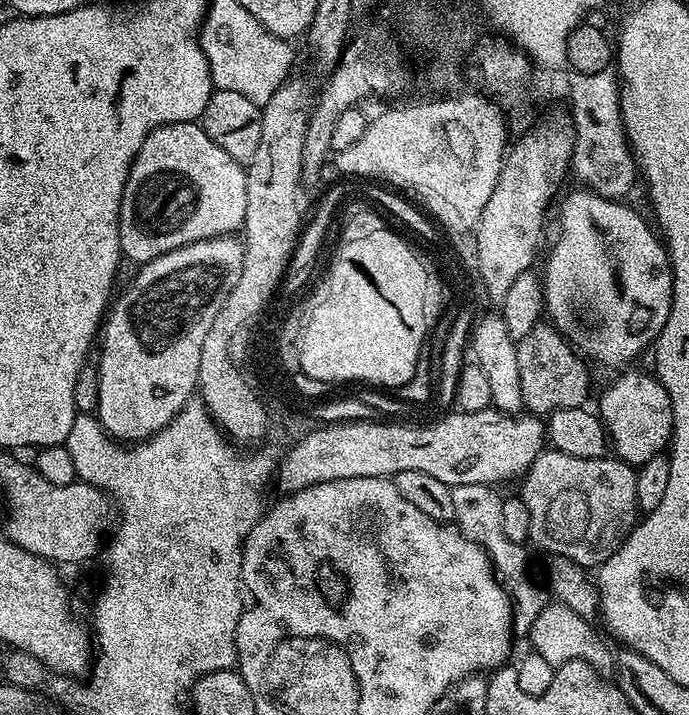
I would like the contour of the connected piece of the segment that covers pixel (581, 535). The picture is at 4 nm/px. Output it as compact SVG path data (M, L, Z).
M545 450L540 453L538 459L528 467L528 471L524 473L519 481L520 489L518 495L520 499L526 502L526 506L530 510L530 526L532 527L531 539L537 540L542 547L545 548L545 553L554 556L565 556L574 562L578 562L586 570L595 569L597 566L604 564L606 558L610 558L610 554L614 554L614 550L618 550L618 546L624 540L624 537L632 531L638 520L638 509L636 507L636 474L637 469L631 464L625 464L619 458L574 458L570 454L562 454L555 450Z

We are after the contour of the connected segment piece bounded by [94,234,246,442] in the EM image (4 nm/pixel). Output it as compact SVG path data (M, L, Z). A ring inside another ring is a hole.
M232 234L170 250L143 265L140 273L133 278L132 285L121 294L120 301L111 305L102 328L104 345L100 348L98 406L94 415L113 440L149 440L193 399L200 382L198 362L202 362L202 342L206 342L206 330L210 330L210 322L214 322L222 306L226 306L226 298L230 298L234 286L238 286L238 278L242 278L245 251L243 239ZM196 318L202 320L202 338L188 338L188 324Z

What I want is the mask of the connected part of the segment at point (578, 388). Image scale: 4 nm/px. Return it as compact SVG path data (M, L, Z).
M541 322L516 345L518 374L522 374L524 408L531 415L548 416L558 409L583 407L588 401L588 368L581 356L551 323Z

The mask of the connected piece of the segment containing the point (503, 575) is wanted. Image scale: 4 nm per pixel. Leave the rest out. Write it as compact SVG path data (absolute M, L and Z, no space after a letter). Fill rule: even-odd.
M458 484L451 487L454 498L455 523L467 540L474 541L488 554L500 585L512 604L512 630L517 639L525 639L534 622L548 605L545 589L532 578L530 558L525 545L510 542L503 529L503 495L493 485Z

